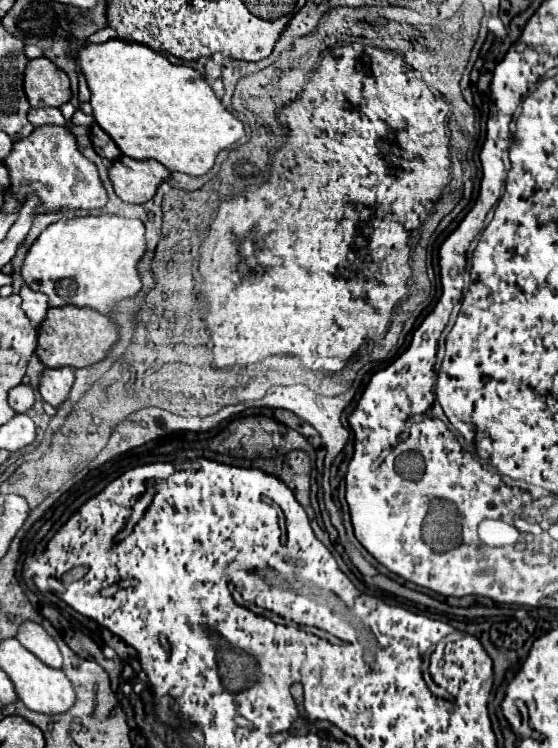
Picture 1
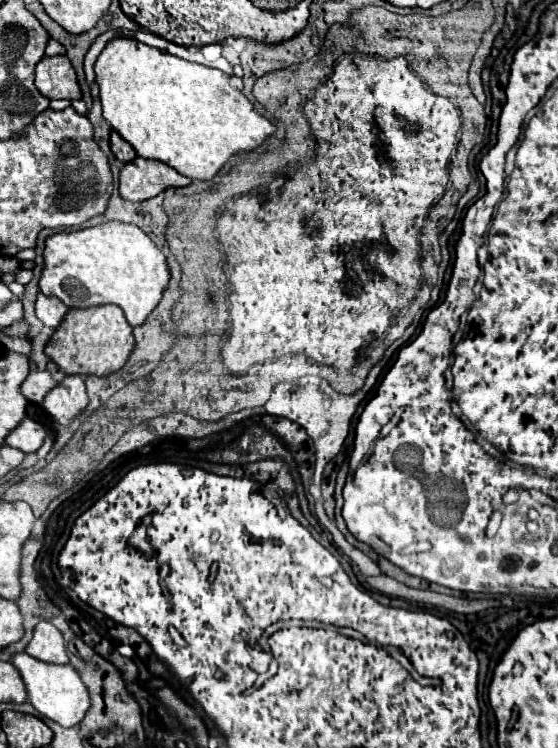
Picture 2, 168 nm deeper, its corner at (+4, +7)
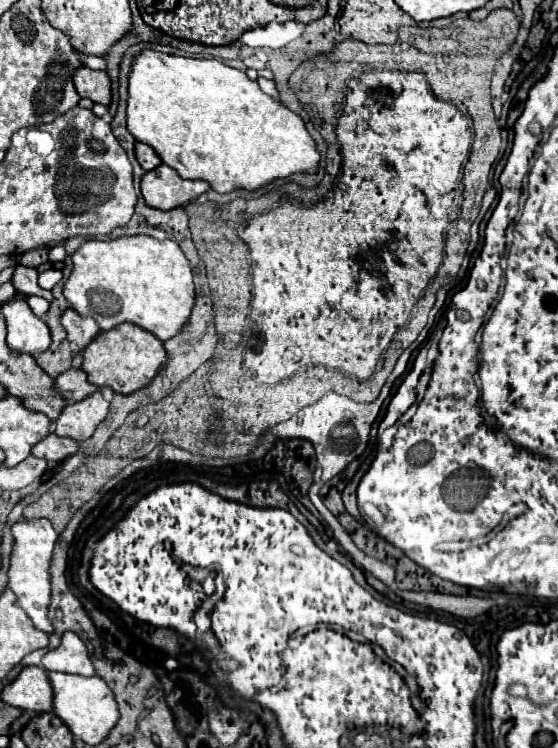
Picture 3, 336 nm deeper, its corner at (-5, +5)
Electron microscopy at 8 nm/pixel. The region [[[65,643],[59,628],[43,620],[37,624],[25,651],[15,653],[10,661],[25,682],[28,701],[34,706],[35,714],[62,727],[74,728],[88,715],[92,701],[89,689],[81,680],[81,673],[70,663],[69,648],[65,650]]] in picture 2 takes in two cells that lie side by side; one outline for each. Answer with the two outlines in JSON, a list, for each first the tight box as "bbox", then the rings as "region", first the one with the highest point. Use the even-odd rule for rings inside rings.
[{"bbox":[25,620,70,665],"region":[[[43,620],[37,624],[33,638],[28,642],[25,653],[41,662],[54,665],[70,664],[69,648],[65,650],[63,634],[52,622]]]},{"bbox":[10,652,92,728],"region":[[[25,652],[15,653],[10,661],[19,670],[25,682],[28,701],[34,706],[35,714],[65,728],[74,728],[81,724],[88,715],[89,708],[92,707],[92,701],[89,689],[81,680],[81,673],[72,666],[72,663],[48,664],[48,662],[36,660]]]}]

